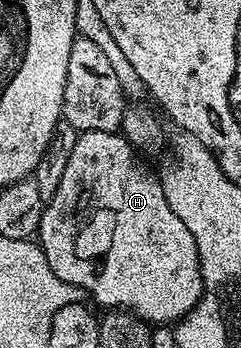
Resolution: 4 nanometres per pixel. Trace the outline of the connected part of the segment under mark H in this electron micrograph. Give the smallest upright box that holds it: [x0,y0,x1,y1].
[36,132,205,326]

